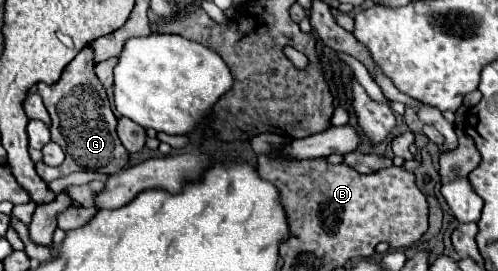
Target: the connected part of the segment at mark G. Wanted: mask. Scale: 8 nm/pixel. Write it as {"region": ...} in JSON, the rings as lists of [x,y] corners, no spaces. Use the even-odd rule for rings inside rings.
{"region":[[[89,46],[83,48],[67,64],[57,84],[53,86],[39,84],[37,92],[41,94],[45,108],[51,114],[51,140],[57,142],[65,152],[65,160],[57,168],[47,166],[45,162],[35,162],[35,170],[45,182],[67,176],[71,172],[85,172],[85,170],[93,170],[99,174],[117,174],[127,166],[129,152],[125,150],[125,146],[121,144],[115,132],[117,118],[111,112],[105,88],[95,76],[95,64],[91,60]],[[71,152],[73,152],[73,158],[71,158]]]}

